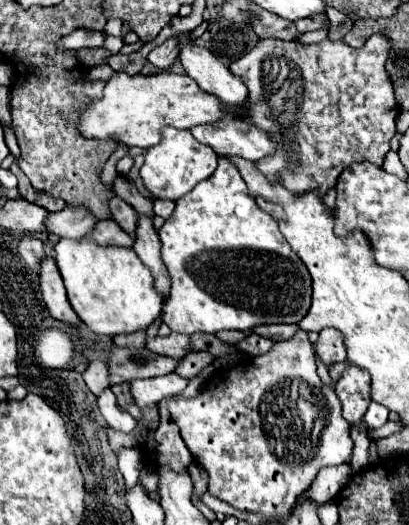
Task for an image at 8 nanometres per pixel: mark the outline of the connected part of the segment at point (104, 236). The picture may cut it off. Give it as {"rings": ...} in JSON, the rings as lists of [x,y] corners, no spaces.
{"rings":[[[98,221],[96,227],[84,237],[84,239],[94,239],[98,245],[120,245],[120,247],[132,247],[132,237],[126,235],[116,221]]]}

